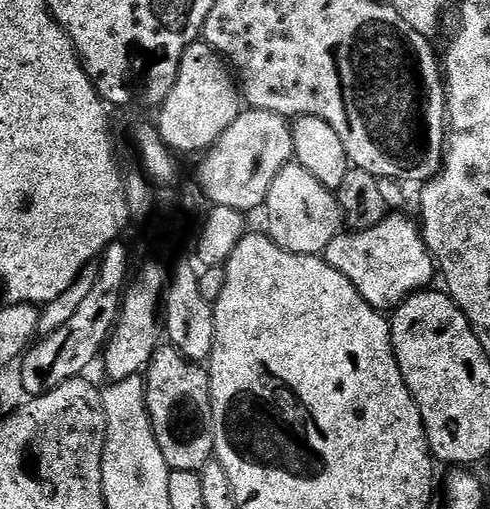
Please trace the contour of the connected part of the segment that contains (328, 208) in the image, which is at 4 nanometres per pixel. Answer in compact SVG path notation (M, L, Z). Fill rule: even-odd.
M294 161L284 165L277 177L273 177L273 185L269 185L267 194L266 211L266 234L289 253L322 256L329 241L333 241L333 237L337 237L345 227L335 192L321 185L309 169Z

